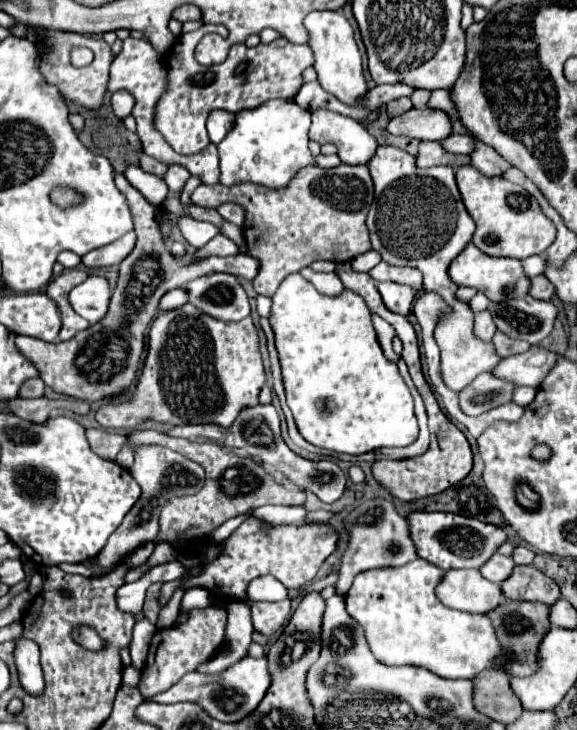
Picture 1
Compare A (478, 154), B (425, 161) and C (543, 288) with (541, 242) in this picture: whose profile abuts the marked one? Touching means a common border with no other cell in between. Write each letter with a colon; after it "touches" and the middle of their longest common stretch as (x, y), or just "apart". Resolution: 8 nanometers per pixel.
A: touches (482, 172)
B: touches (462, 165)
C: apart

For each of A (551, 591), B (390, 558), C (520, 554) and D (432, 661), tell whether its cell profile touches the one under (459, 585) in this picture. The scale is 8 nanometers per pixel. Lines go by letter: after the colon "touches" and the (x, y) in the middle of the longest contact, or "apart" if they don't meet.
A: touches (501, 591)
B: apart
C: apart
D: touches (452, 607)

